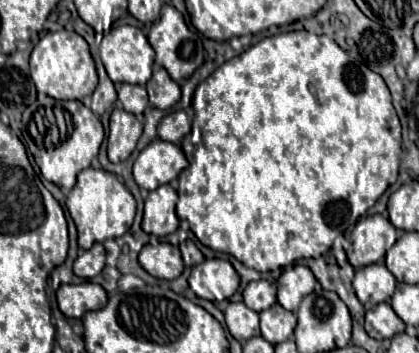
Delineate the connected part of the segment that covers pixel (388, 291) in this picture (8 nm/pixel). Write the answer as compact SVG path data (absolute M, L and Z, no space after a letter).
M383 262L369 264L367 268L359 268L353 278L355 294L363 304L387 302L395 292L395 284L397 284L395 276L387 270Z

